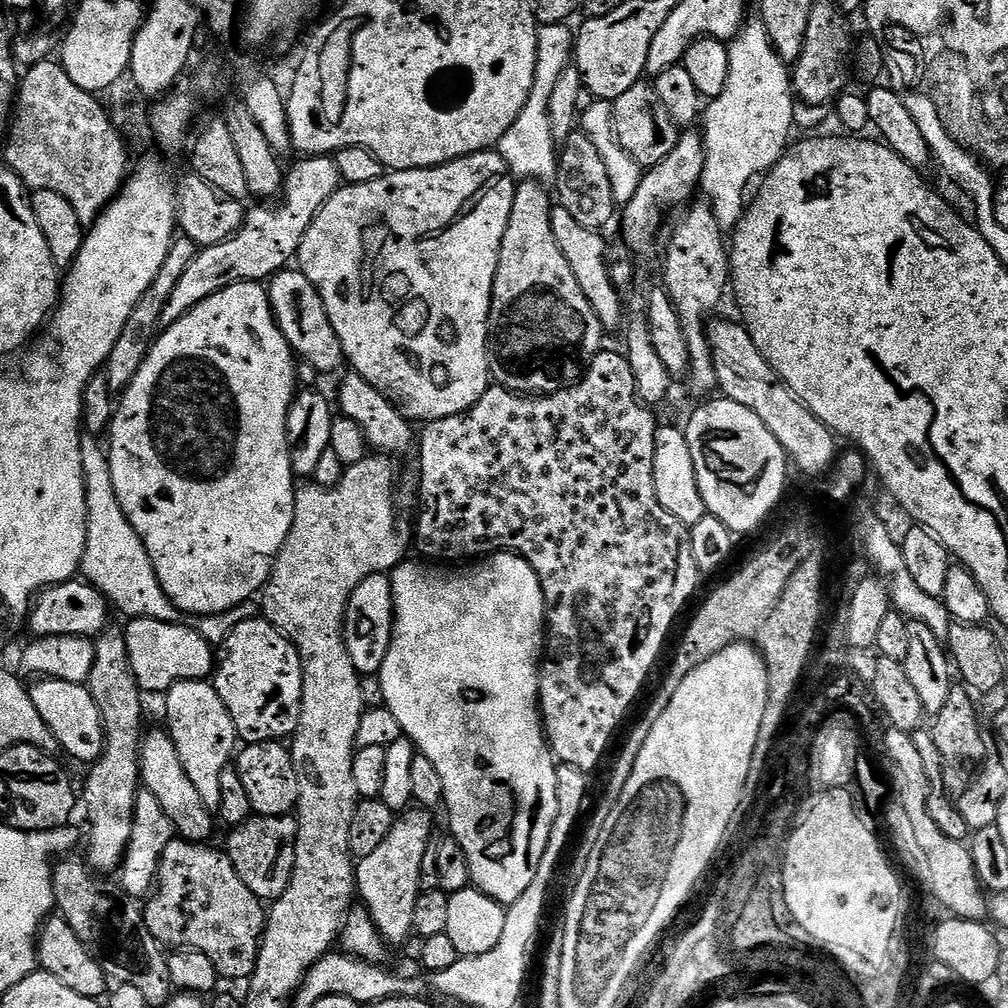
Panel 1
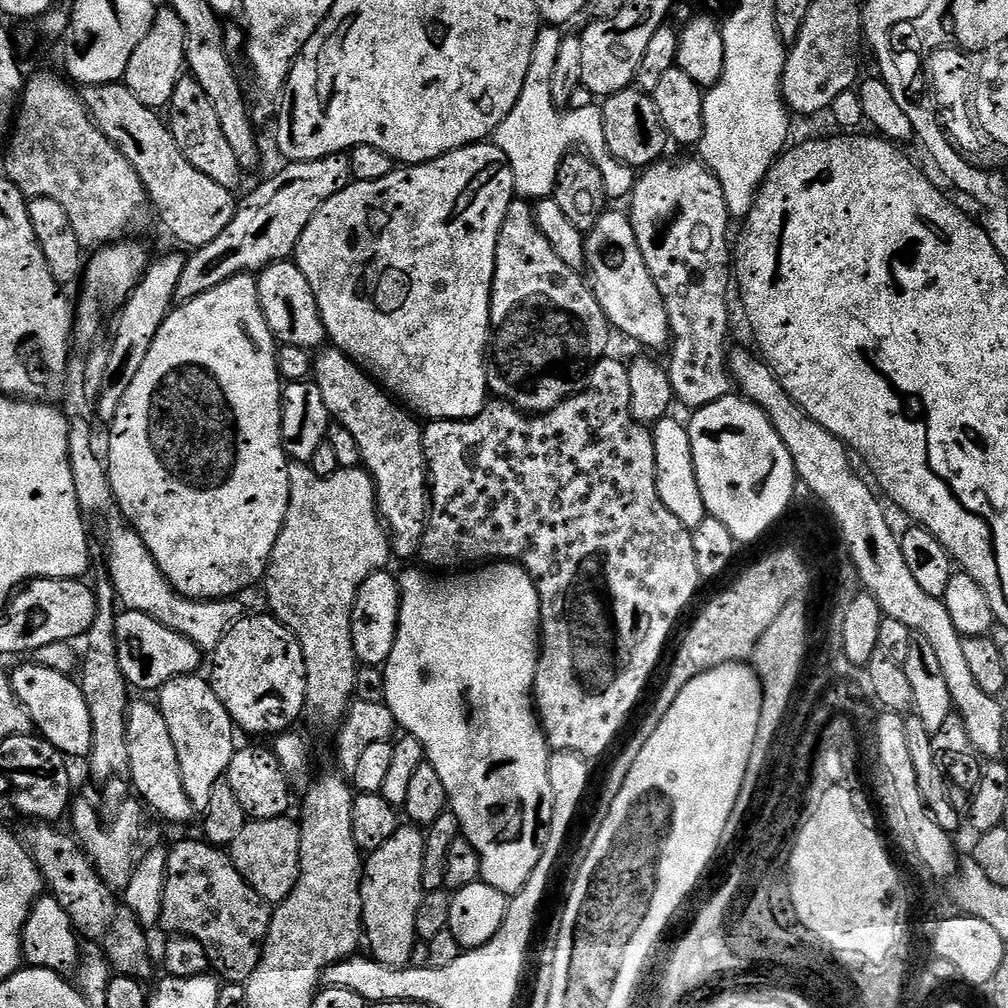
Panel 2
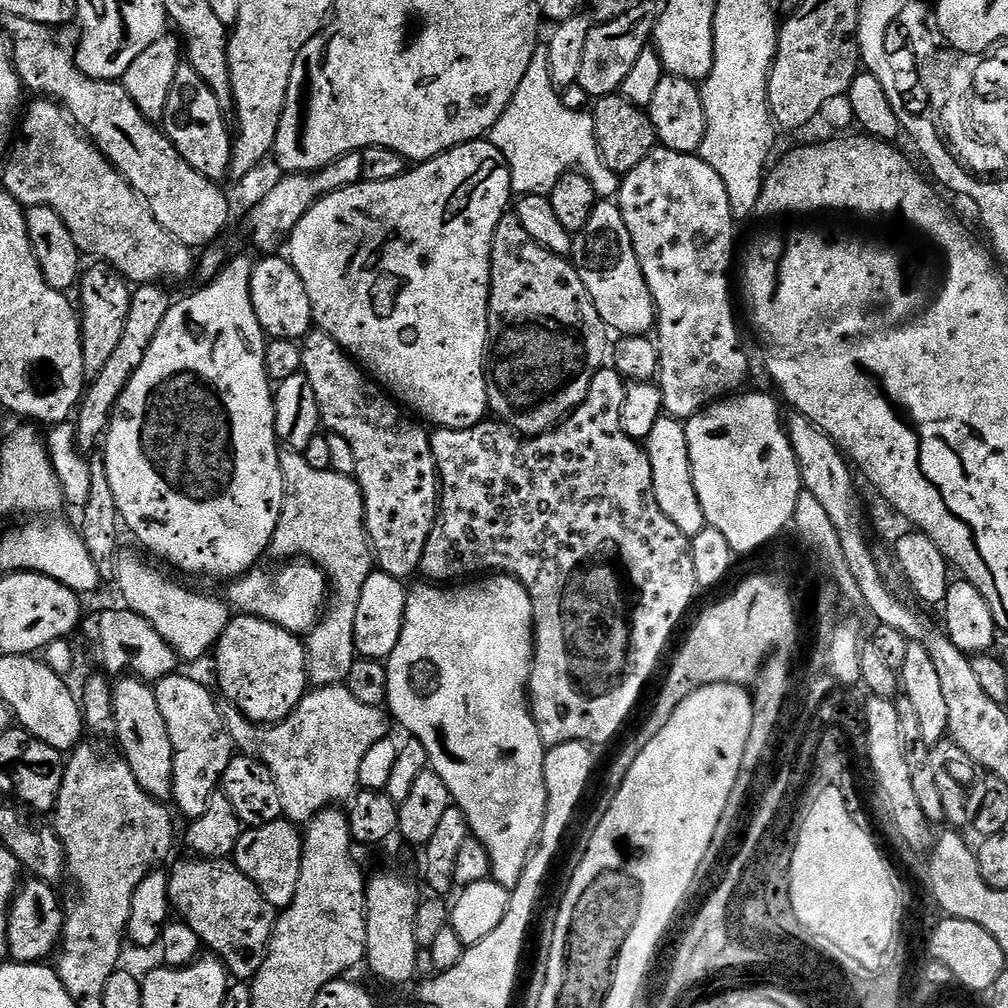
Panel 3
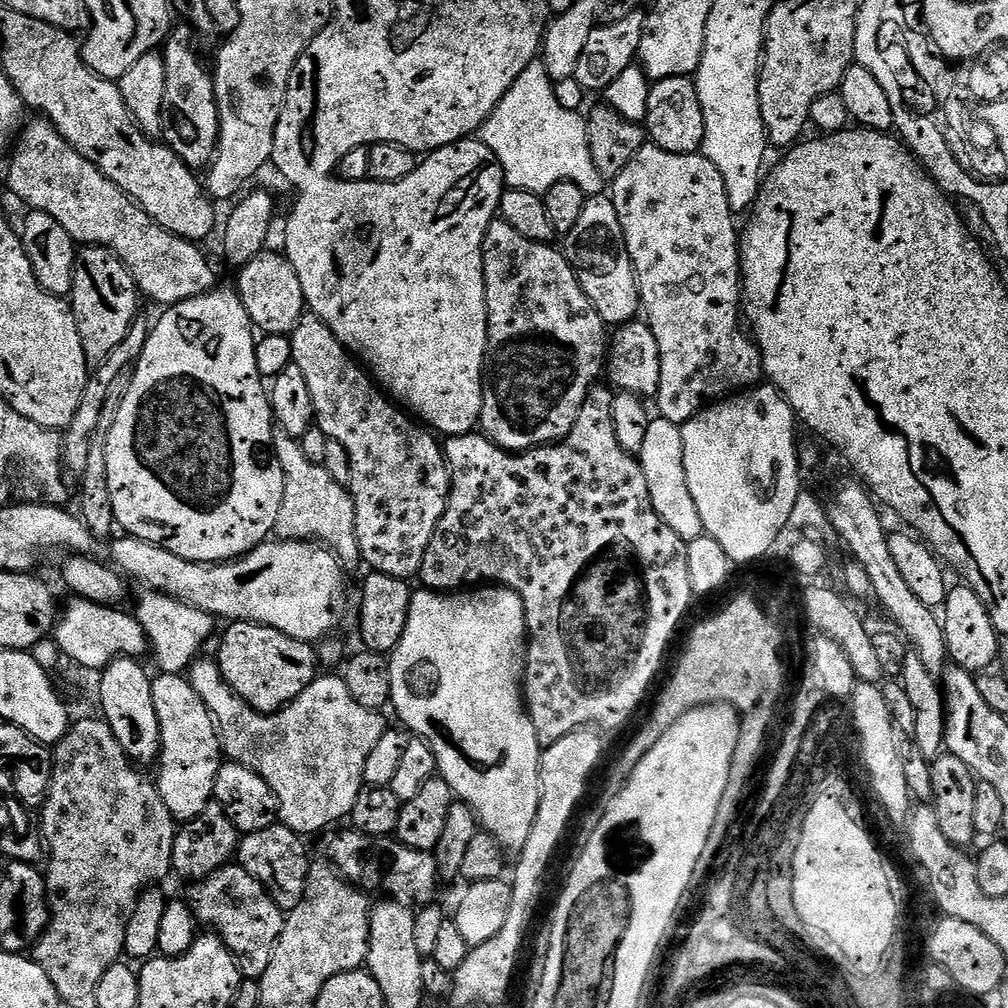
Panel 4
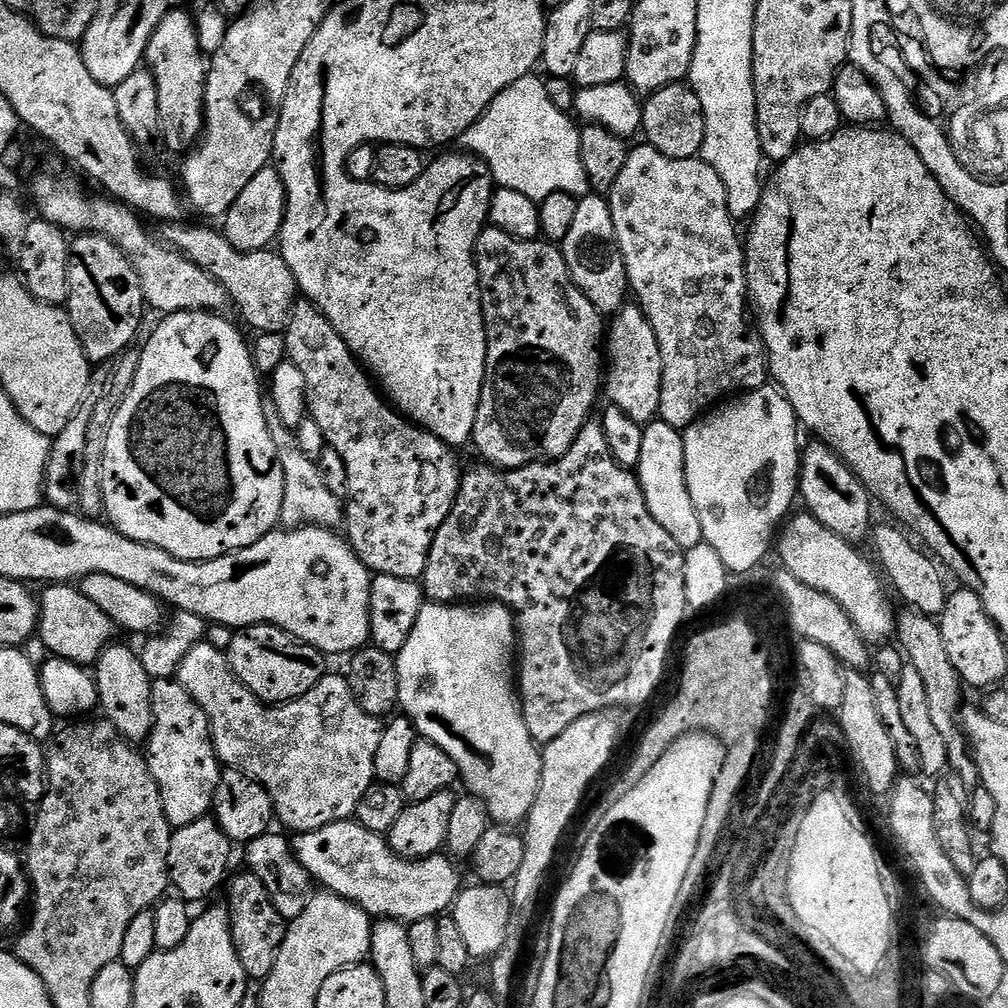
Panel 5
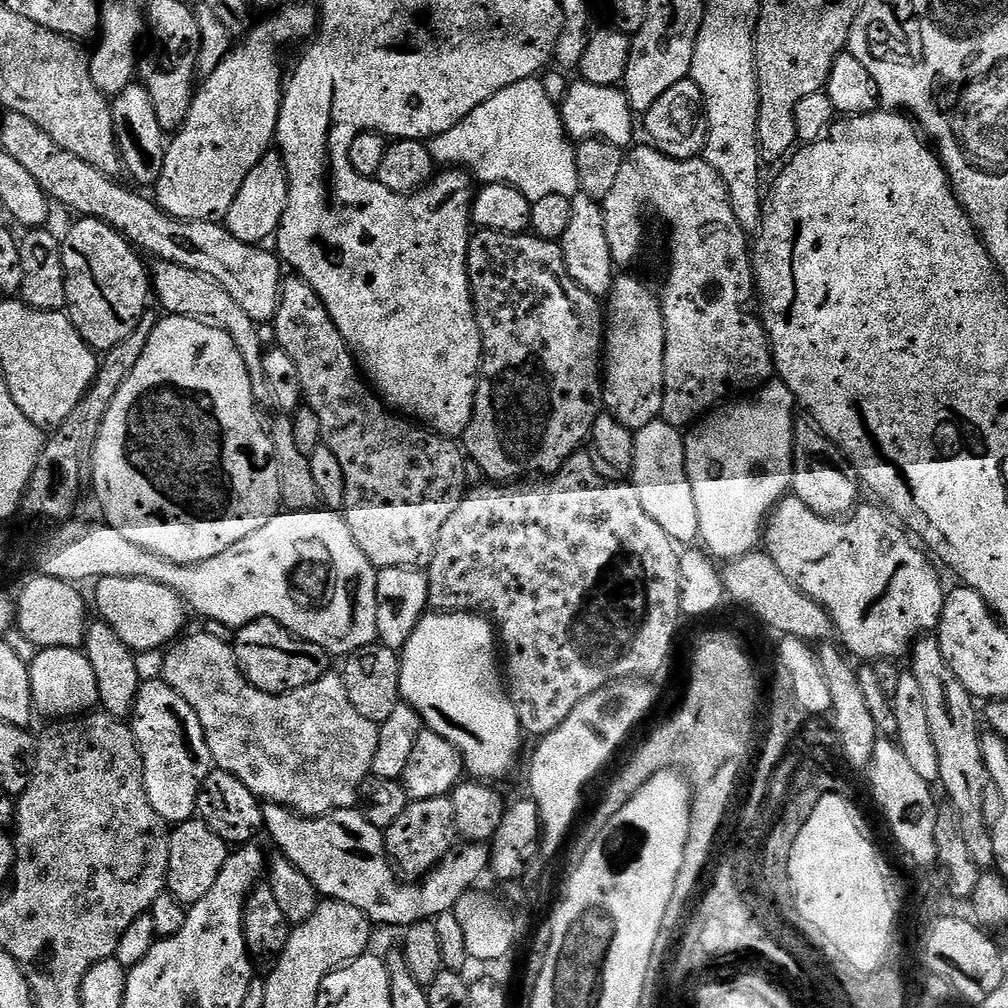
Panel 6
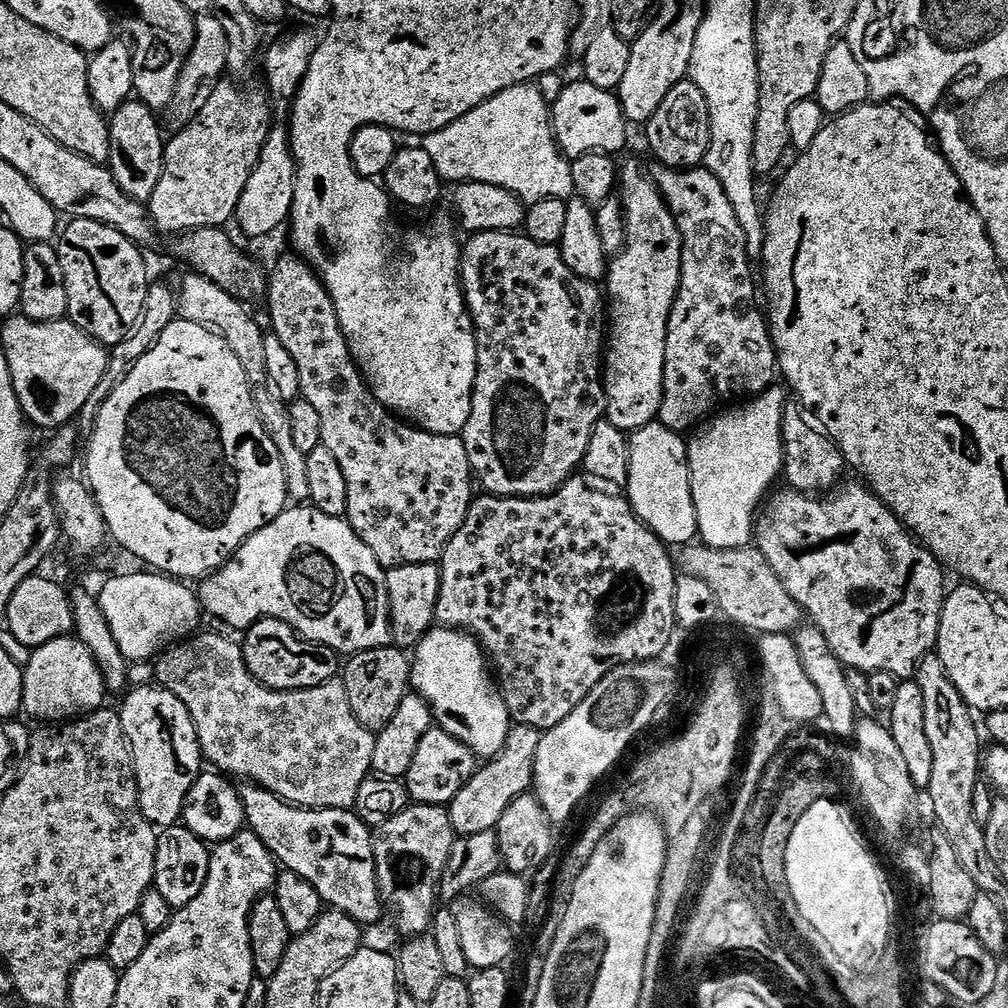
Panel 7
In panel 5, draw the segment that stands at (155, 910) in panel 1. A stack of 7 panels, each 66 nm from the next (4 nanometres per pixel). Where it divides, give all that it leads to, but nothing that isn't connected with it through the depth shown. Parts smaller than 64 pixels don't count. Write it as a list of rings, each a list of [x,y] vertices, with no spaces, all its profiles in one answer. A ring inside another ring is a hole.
[[[241,871],[241,876],[233,875],[228,888],[228,901],[226,907],[228,917],[232,920],[232,937],[236,953],[239,954],[249,981],[262,982],[274,970],[274,958],[276,951],[282,946],[282,942],[288,933],[289,921],[278,914],[278,906],[270,898],[270,890],[262,886],[262,878],[258,878],[253,872]]]

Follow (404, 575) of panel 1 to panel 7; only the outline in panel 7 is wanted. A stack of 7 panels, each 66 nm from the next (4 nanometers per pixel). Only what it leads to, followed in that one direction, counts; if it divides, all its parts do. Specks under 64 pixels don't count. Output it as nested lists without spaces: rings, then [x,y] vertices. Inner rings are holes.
[[[433,627],[432,631],[422,637],[414,649],[412,661],[411,687],[432,708],[432,719],[446,734],[458,738],[478,758],[497,756],[504,748],[508,731],[514,727],[514,721],[508,715],[508,707],[504,695],[500,693],[497,681],[490,671],[489,661],[484,649],[476,641],[476,637],[460,631],[459,628]]]

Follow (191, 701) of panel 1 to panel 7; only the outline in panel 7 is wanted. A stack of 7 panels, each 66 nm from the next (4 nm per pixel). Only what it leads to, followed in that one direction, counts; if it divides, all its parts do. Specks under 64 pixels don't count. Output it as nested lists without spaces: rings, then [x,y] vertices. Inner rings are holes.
[[[159,686],[133,688],[124,698],[124,705],[119,705],[118,711],[122,730],[126,730],[132,747],[140,812],[157,829],[175,828],[181,823],[190,786],[194,786],[206,764],[194,730],[194,718],[190,718],[190,710],[182,706],[180,699]]]

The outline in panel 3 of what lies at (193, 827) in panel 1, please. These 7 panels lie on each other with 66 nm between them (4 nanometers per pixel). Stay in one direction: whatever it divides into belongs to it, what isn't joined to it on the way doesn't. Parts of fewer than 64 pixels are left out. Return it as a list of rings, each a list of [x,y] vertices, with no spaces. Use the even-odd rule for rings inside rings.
[[[131,674],[117,680],[111,685],[113,716],[116,723],[115,743],[120,743],[119,751],[130,766],[138,786],[142,786],[146,794],[158,801],[171,801],[174,748],[170,746],[170,730],[166,730],[166,718],[162,718],[162,710],[158,710],[158,698],[153,685],[137,680]]]

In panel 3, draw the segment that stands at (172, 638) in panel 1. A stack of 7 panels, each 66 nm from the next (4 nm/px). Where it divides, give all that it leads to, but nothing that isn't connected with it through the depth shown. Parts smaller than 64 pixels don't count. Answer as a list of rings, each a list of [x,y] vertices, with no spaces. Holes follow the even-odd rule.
[[[127,607],[112,608],[109,612],[100,612],[97,616],[92,616],[83,621],[82,632],[88,635],[88,640],[92,643],[92,648],[96,651],[96,660],[101,664],[105,673],[120,672],[116,674],[128,673],[136,677],[137,680],[145,682],[155,682],[173,675],[177,671],[177,652],[163,640],[161,634],[155,630],[154,626],[134,612],[129,612]]]

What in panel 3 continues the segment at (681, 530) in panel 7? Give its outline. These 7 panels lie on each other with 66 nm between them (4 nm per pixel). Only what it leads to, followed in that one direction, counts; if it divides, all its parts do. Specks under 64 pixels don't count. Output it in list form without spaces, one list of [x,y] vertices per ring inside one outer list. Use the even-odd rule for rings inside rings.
[[[660,416],[658,422],[654,422],[654,430],[650,430],[646,451],[650,458],[650,470],[654,470],[654,498],[658,498],[662,514],[666,514],[666,518],[670,518],[670,522],[674,522],[682,534],[690,538],[697,536],[706,527],[706,521],[702,502],[698,502],[698,490],[694,490],[685,425],[675,416]]]

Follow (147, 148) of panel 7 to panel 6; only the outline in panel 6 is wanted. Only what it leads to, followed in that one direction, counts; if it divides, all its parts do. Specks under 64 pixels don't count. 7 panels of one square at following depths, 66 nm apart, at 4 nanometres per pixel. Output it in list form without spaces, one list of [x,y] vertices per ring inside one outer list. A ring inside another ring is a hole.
[[[133,82],[127,84],[117,96],[111,97],[112,121],[116,143],[120,149],[123,171],[133,180],[131,183],[154,186],[162,174],[164,153],[166,151],[166,133],[158,122],[158,114],[154,114],[154,102],[150,102],[150,94],[143,84]]]

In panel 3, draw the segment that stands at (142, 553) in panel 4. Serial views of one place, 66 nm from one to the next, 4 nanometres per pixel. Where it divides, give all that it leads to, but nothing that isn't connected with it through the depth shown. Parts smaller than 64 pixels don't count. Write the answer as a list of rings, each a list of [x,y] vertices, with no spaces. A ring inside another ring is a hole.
[[[288,562],[276,573],[267,572],[264,566],[257,566],[251,572],[231,581],[227,585],[227,603],[237,613],[257,616],[277,624],[287,632],[307,634],[320,620],[330,595],[328,579],[315,564]]]

